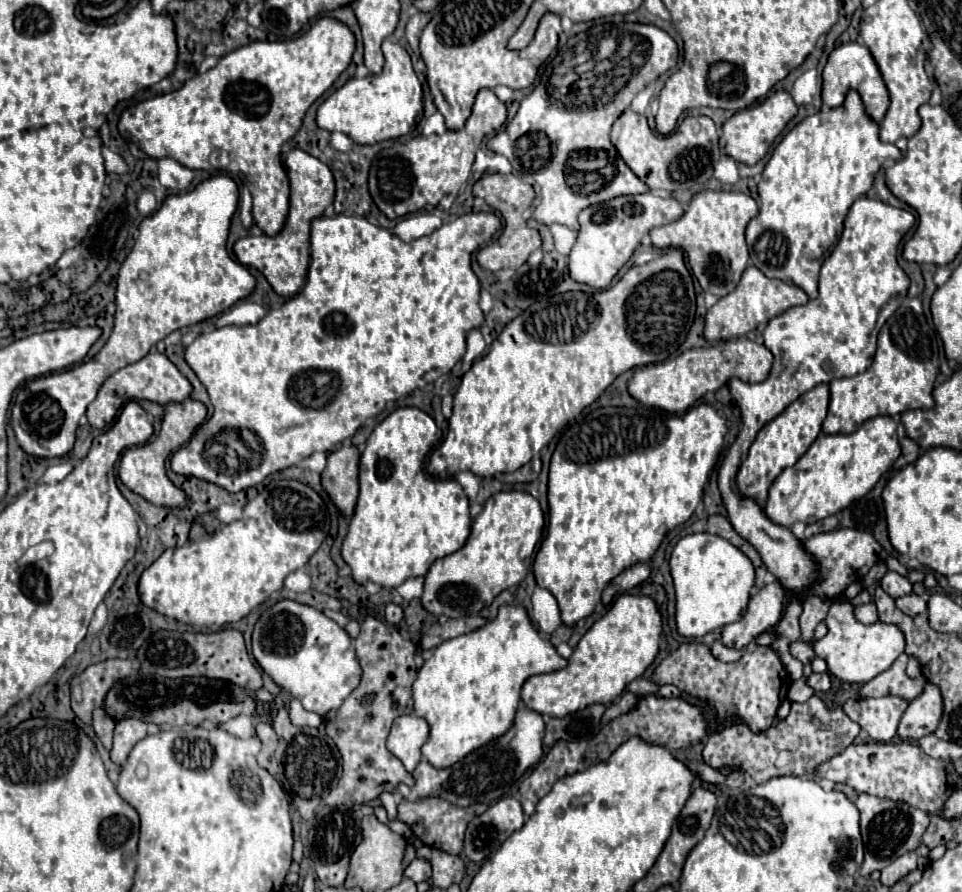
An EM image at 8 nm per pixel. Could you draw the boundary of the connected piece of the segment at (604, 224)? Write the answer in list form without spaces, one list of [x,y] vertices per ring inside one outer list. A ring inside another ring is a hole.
[[[652,193],[642,195],[622,195],[598,205],[590,205],[578,215],[578,239],[568,255],[570,277],[576,283],[586,283],[590,287],[606,289],[620,267],[630,259],[634,249],[640,245],[640,239],[654,227],[676,221],[684,213],[682,205],[674,199],[662,199]]]

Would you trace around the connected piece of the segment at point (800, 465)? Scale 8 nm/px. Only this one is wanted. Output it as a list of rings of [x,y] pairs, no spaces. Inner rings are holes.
[[[878,415],[864,421],[862,427],[850,435],[820,433],[798,463],[792,469],[784,469],[772,483],[764,511],[768,519],[784,527],[790,527],[796,521],[806,525],[816,523],[864,497],[892,467],[898,455],[900,443],[896,435],[896,421],[888,415]]]

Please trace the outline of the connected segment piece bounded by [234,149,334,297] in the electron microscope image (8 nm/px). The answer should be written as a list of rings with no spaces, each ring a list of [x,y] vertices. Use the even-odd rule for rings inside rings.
[[[290,149],[284,155],[284,167],[290,179],[290,213],[284,229],[274,237],[258,235],[238,239],[234,243],[234,255],[242,265],[256,267],[278,295],[290,297],[304,285],[310,265],[310,221],[312,217],[320,217],[334,201],[334,177],[328,165],[302,149]]]

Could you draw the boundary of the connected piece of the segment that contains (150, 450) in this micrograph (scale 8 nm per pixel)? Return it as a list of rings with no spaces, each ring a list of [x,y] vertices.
[[[184,399],[182,403],[168,403],[164,407],[164,419],[162,419],[162,429],[158,433],[156,439],[144,443],[144,445],[136,445],[126,449],[121,455],[120,469],[118,475],[122,479],[122,483],[132,489],[134,493],[142,495],[144,499],[148,499],[154,505],[162,505],[162,507],[182,507],[182,493],[178,493],[178,489],[174,489],[174,485],[170,485],[170,479],[166,477],[166,469],[164,469],[164,461],[166,457],[170,457],[176,449],[180,449],[186,441],[190,441],[192,433],[204,423],[206,419],[206,407],[200,401],[194,399]]]

